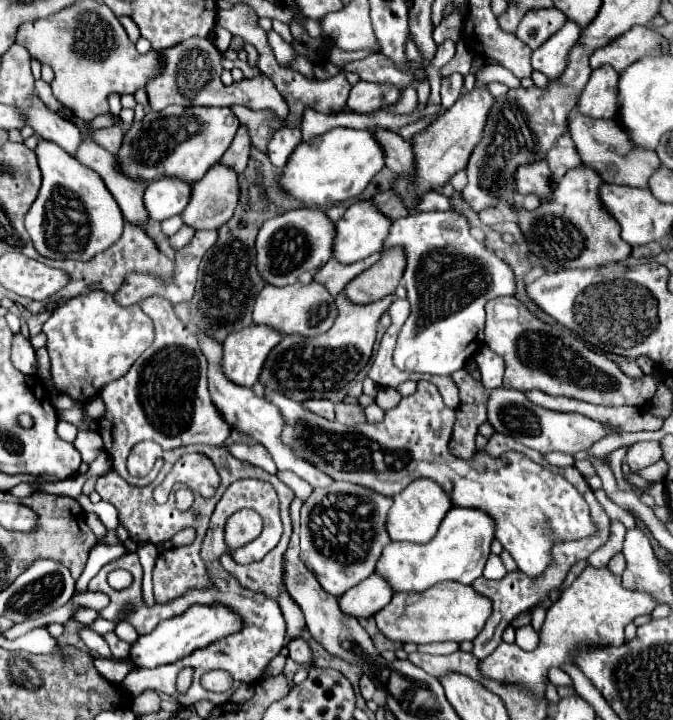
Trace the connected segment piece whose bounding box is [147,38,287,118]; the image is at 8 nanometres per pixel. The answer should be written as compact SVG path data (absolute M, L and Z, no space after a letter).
M189 38L169 50L163 50L161 56L165 58L167 66L161 76L147 84L149 104L155 112L165 110L171 104L177 106L233 106L239 105L251 108L253 111L271 108L279 118L287 116L287 104L283 96L277 92L275 84L266 76L244 78L241 82L233 82L231 86L223 86L221 82L221 52L209 38Z

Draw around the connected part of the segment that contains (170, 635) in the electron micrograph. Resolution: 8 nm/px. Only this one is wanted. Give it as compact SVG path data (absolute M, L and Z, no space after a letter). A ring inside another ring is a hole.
M195 604L195 606L189 606L183 614L159 622L159 626L151 634L139 636L139 640L131 648L129 658L139 668L155 668L161 664L171 664L171 662L177 662L177 660L189 656L193 650L205 648L205 646L209 646L221 638L227 638L227 636L239 632L241 628L243 628L243 622L241 622L239 614L235 614L229 606Z

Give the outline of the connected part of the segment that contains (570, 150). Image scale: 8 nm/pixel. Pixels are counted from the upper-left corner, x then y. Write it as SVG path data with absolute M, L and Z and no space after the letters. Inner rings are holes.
M567 134L555 142L551 150L547 152L547 164L555 176L555 180L561 180L563 174L571 168L577 168L581 164L581 156L574 144L566 144Z

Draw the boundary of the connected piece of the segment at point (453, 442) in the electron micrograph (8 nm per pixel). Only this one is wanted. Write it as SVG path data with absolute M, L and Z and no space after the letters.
M459 404L457 406L457 422L453 436L449 440L449 452L455 458L471 458L475 448L477 426L487 418L487 408L483 404Z

